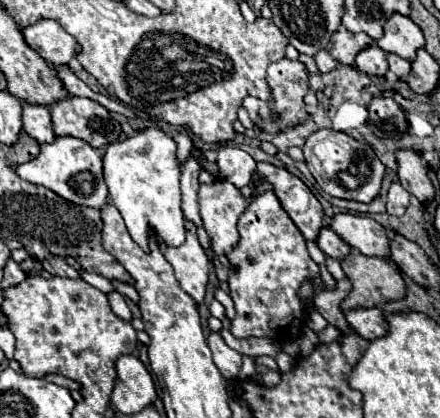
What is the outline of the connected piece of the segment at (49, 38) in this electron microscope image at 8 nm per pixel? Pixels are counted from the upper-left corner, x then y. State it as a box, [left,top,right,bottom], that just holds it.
[23,19,81,65]

